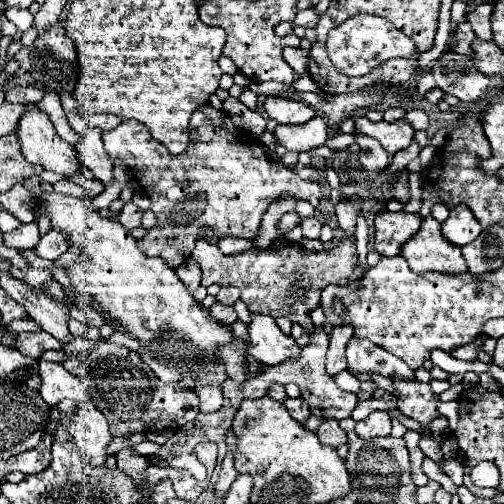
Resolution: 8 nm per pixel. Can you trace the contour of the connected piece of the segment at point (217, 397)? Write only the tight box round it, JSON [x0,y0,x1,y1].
[196,387,222,413]

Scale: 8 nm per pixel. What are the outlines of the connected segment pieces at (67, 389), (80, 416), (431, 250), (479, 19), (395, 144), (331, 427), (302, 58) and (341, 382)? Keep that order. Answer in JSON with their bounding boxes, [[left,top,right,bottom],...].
[[38,361,88,405],[68,403,112,467],[400,217,466,273],[468,3,492,41],[356,117,414,155],[316,419,346,449],[284,47,308,75],[334,371,360,393]]

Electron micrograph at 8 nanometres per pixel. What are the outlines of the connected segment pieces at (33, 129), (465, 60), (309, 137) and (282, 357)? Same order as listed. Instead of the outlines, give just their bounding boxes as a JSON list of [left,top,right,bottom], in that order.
[[16,103,80,177],[428,53,490,101],[274,117,326,151],[248,315,302,367]]

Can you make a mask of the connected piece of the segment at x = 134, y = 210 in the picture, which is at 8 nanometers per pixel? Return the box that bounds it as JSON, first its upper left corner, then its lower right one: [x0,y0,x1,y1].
[118,203,142,231]

